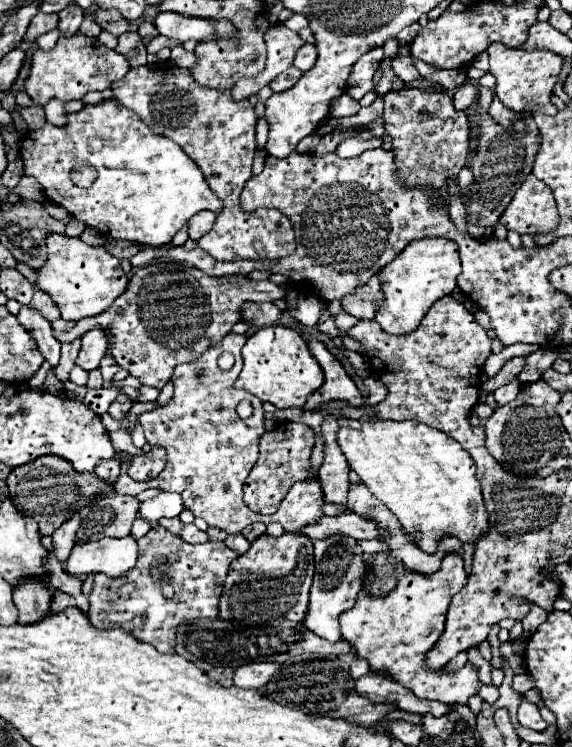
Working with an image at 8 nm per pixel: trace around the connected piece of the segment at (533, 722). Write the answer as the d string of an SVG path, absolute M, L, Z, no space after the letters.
M519 694L521 698L521 704L519 704L519 724L525 726L525 728L531 728L531 730L545 730L547 728L547 722L541 718L539 714L539 706L537 704L531 704L523 694Z

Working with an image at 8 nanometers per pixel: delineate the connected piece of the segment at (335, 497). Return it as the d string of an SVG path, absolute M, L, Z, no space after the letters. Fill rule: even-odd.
M327 414L321 424L321 436L325 440L325 458L319 468L317 478L321 480L325 502L345 504L347 502L347 490L349 490L349 464L335 440L335 432L339 430L337 418L333 414Z

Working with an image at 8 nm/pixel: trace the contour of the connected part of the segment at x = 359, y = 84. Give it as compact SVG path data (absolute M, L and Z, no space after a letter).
M373 48L367 54L363 54L363 58L359 58L359 62L353 66L351 76L349 76L347 94L351 98L361 100L363 94L367 94L373 88L373 74L381 58L383 58L383 48Z

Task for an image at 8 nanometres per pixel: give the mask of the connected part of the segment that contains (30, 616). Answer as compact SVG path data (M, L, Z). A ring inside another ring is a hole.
M21 578L13 590L13 602L19 610L19 622L31 624L49 612L51 590L45 582L37 582L37 578Z

